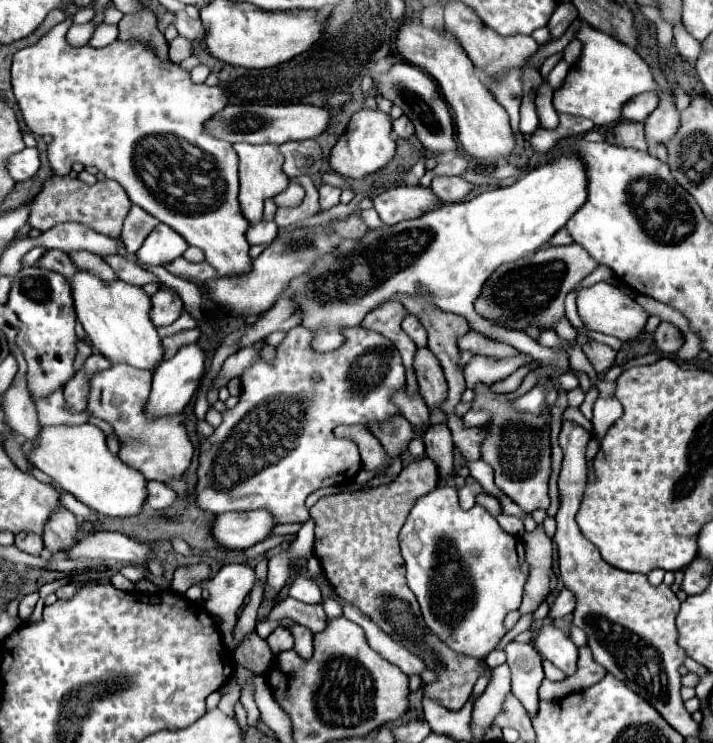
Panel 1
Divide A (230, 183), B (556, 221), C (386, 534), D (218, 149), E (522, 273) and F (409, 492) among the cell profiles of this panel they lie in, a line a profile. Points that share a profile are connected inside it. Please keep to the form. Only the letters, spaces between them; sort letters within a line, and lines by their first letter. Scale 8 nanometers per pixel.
A D
B
C F
E

